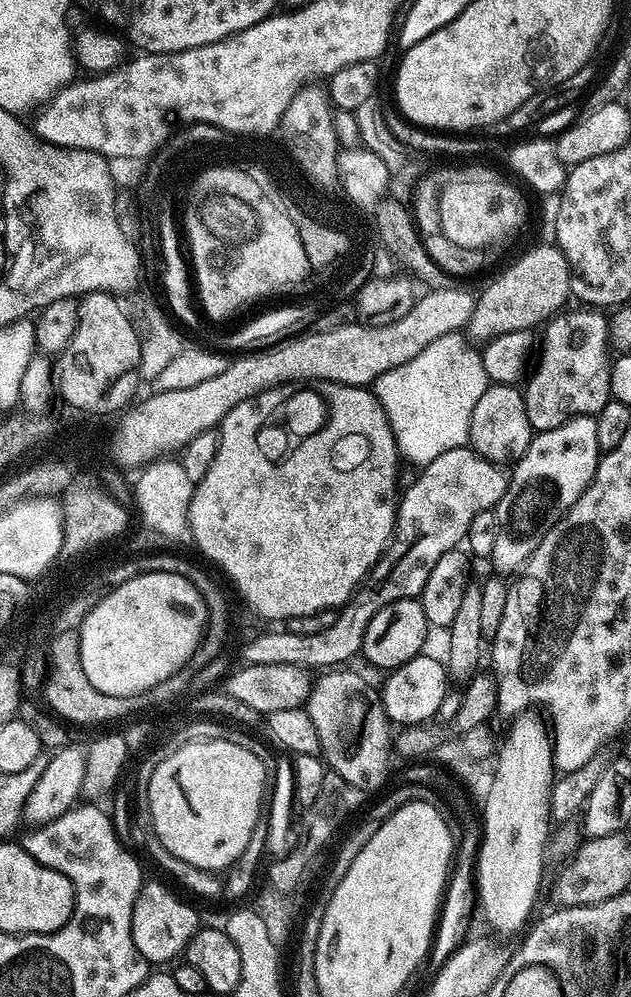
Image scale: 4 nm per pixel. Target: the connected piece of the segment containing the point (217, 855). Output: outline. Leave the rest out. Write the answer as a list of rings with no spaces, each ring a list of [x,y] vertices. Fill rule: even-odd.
[[[223,740],[221,744],[187,744],[180,752],[180,756],[172,757],[171,762],[164,764],[163,770],[154,770],[154,774],[150,777],[148,802],[146,812],[152,819],[150,824],[151,831],[162,842],[162,846],[166,846],[166,850],[170,850],[170,854],[174,854],[174,858],[182,858],[182,862],[190,862],[190,866],[198,866],[205,868],[208,872],[219,873],[226,870],[236,861],[238,854],[242,854],[242,850],[246,850],[246,842],[250,842],[250,834],[256,829],[256,825],[261,823],[262,808],[260,812],[260,803],[266,800],[266,784],[264,788],[264,767],[265,761],[258,759],[250,750],[243,749],[242,746],[234,746],[234,742]]]

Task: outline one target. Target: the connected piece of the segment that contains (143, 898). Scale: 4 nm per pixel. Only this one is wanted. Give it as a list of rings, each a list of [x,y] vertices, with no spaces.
[[[141,883],[140,892],[136,895],[134,908],[132,910],[132,937],[134,946],[143,954],[144,959],[152,966],[164,966],[167,960],[175,961],[176,955],[183,953],[188,947],[189,941],[192,940],[197,930],[201,927],[202,921],[200,916],[184,900],[179,900],[174,893],[168,888],[163,888],[160,884]]]

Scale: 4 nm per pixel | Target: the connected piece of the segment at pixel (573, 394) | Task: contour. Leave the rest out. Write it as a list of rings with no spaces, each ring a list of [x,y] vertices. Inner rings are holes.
[[[580,310],[584,312],[561,311],[543,325],[544,340],[542,336],[542,348],[544,353],[540,356],[540,365],[532,377],[527,377],[523,385],[524,405],[526,406],[526,418],[530,418],[530,426],[533,433],[554,430],[562,426],[575,416],[595,416],[606,406],[610,390],[610,345],[609,345],[609,317],[600,310]]]

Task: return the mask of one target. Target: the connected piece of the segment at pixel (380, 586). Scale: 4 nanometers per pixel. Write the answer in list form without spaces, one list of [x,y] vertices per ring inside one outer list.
[[[468,446],[446,450],[446,454],[434,458],[434,462],[423,465],[419,472],[420,477],[405,492],[403,489],[396,506],[395,543],[412,545],[393,562],[392,569],[385,576],[380,576],[377,580],[369,579],[357,588],[348,599],[348,603],[336,612],[334,622],[330,622],[326,630],[318,630],[318,634],[294,634],[281,630],[264,632],[261,636],[254,637],[244,648],[244,664],[294,664],[309,670],[332,670],[337,666],[347,665],[344,663],[351,656],[359,657],[364,646],[366,626],[370,626],[370,618],[374,618],[374,614],[378,614],[378,610],[382,610],[382,606],[390,602],[419,597],[422,586],[426,586],[426,578],[430,578],[430,570],[434,570],[438,558],[442,558],[442,554],[459,549],[465,543],[470,522],[474,522],[478,514],[493,511],[508,485],[508,476],[501,465],[482,458]]]

